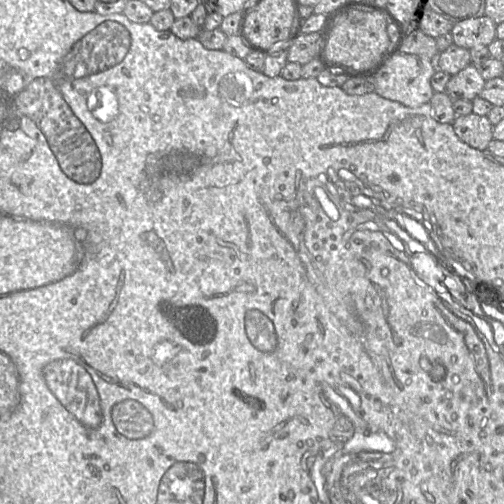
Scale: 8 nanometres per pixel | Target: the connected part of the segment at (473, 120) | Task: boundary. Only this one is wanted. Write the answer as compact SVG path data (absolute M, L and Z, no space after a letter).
M474 113L458 116L453 121L452 127L458 138L472 148L488 150L487 147L493 140L493 125L487 116Z

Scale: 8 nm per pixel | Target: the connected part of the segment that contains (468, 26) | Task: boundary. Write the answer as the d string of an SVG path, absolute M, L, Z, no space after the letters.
M487 16L456 22L450 33L454 46L487 48L496 39L497 24Z

